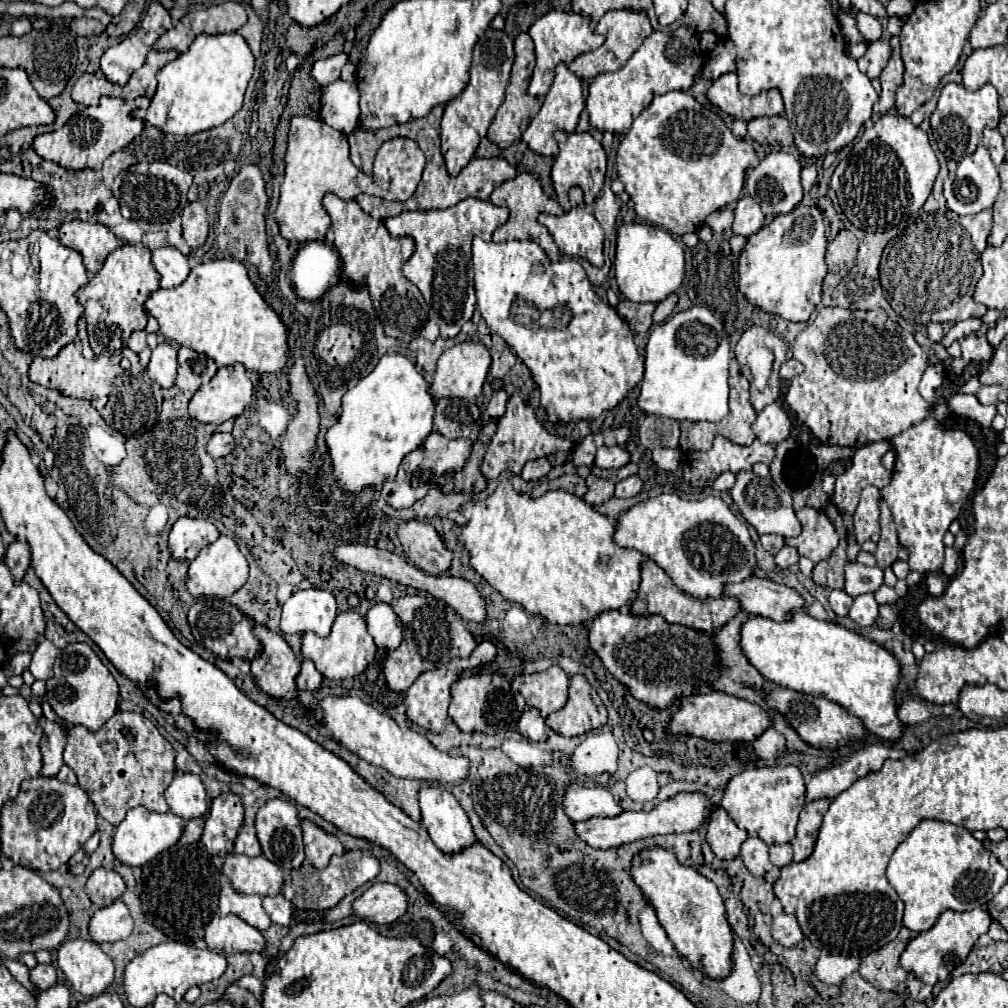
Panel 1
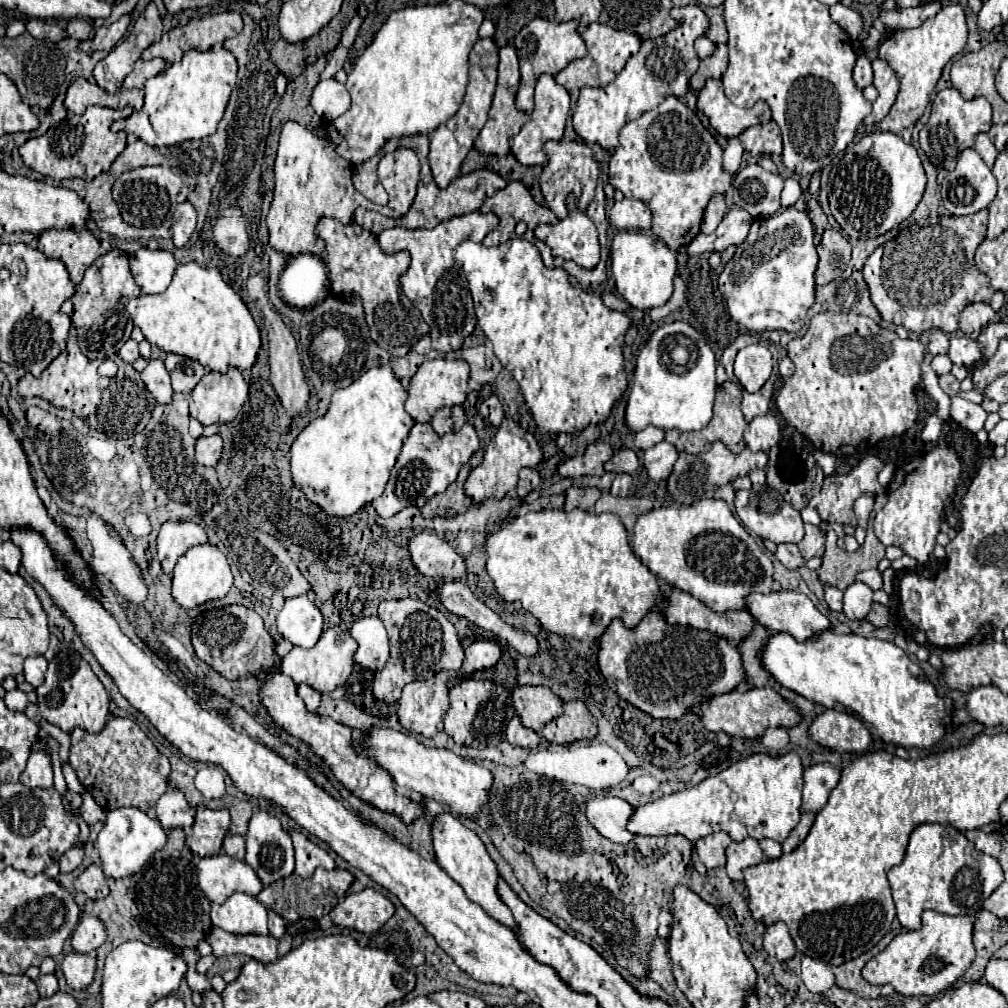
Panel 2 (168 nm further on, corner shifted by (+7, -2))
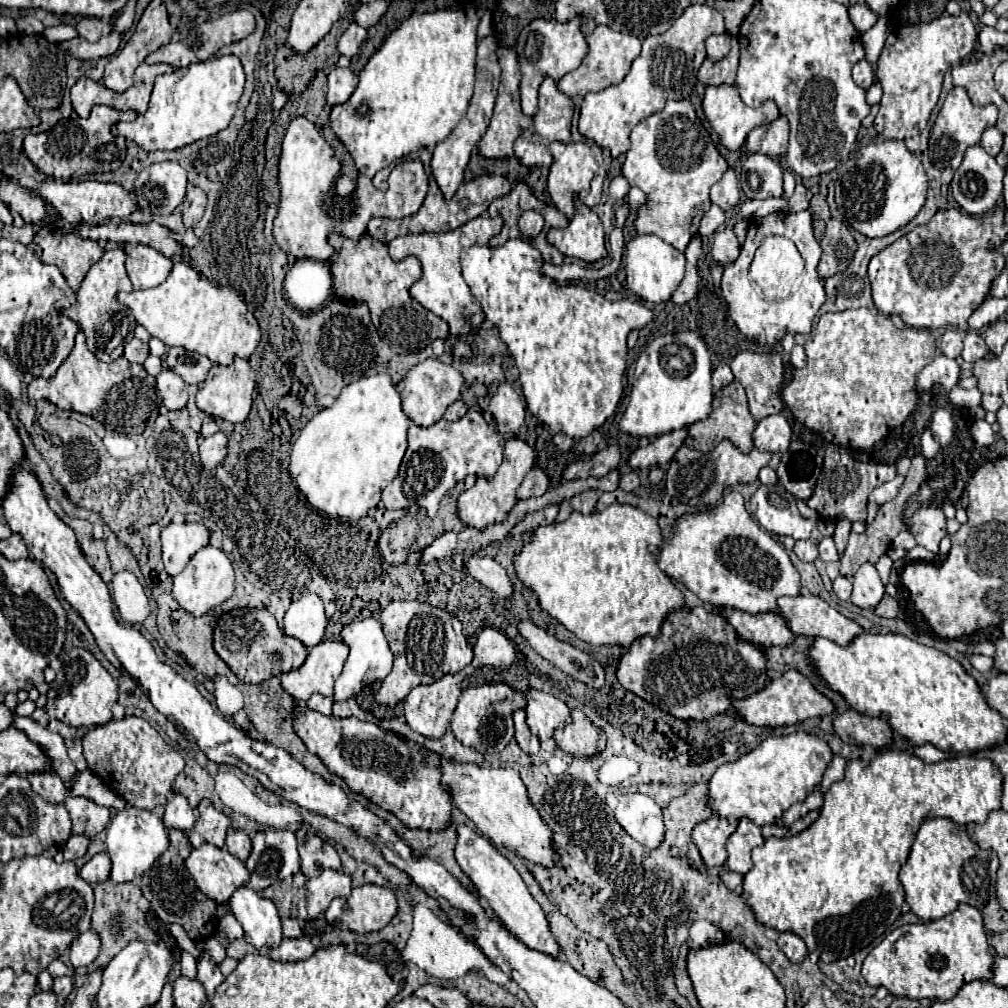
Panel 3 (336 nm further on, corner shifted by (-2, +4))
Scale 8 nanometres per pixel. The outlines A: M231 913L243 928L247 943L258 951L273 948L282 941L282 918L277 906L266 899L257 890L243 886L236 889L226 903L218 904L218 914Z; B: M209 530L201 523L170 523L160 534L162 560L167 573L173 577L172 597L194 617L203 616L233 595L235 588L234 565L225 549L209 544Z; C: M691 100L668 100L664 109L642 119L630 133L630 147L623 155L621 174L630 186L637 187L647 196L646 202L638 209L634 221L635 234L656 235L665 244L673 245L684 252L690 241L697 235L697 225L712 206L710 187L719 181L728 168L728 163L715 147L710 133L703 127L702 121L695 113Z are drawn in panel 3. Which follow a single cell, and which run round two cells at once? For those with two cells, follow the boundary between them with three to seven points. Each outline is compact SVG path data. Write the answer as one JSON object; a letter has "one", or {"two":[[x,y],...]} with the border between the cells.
{"A":"one","B":{"two":[[208,544],[199,548],[188,559],[185,566],[173,577]]},"C":"one"}

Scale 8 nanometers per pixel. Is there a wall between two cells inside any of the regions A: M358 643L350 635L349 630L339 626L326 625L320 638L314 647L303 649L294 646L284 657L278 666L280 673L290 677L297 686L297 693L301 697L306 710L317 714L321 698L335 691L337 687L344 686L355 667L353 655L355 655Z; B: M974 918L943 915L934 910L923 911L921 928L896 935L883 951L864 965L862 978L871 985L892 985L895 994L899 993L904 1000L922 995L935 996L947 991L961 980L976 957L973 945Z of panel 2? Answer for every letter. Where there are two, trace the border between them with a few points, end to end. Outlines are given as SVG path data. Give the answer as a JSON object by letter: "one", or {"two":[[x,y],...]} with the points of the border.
{"A":{"two":[[296,685],[300,683],[307,684],[323,695]]},"B":"one"}

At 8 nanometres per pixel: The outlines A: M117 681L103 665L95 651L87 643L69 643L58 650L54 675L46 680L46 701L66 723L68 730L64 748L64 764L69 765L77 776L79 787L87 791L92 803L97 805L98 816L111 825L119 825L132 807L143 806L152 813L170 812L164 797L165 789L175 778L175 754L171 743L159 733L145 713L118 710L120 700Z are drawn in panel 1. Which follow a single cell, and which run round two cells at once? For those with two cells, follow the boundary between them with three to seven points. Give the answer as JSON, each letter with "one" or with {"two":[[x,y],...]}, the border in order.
{"A":{"two":[[117,709],[97,730],[90,730],[81,724],[67,725]]}}

